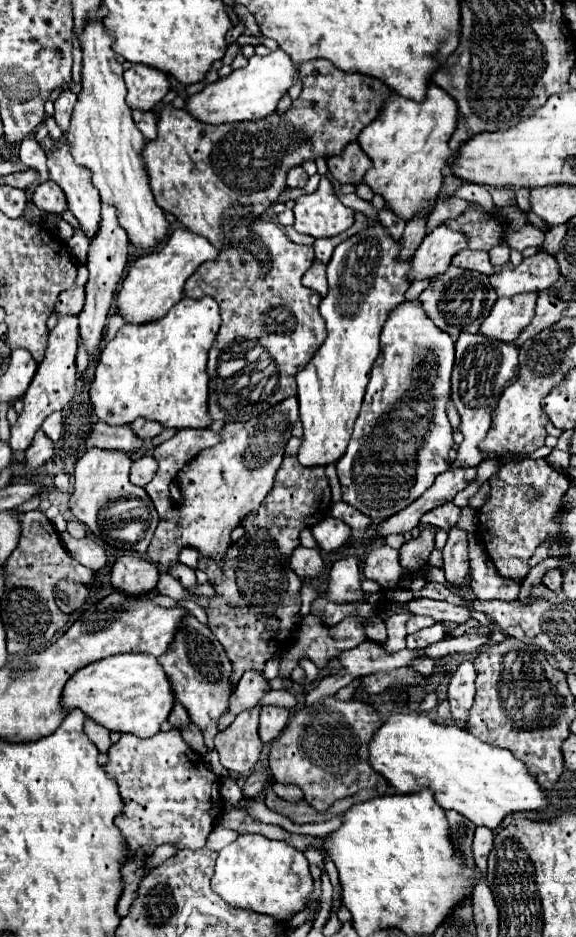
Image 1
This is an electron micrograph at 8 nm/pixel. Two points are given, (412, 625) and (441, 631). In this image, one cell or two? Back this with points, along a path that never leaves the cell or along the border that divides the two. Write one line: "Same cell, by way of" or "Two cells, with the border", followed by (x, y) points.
Two cells, with the border (408, 634), (414, 634), (415, 632), (422, 630), (423, 628), (432, 626), (436, 621)

